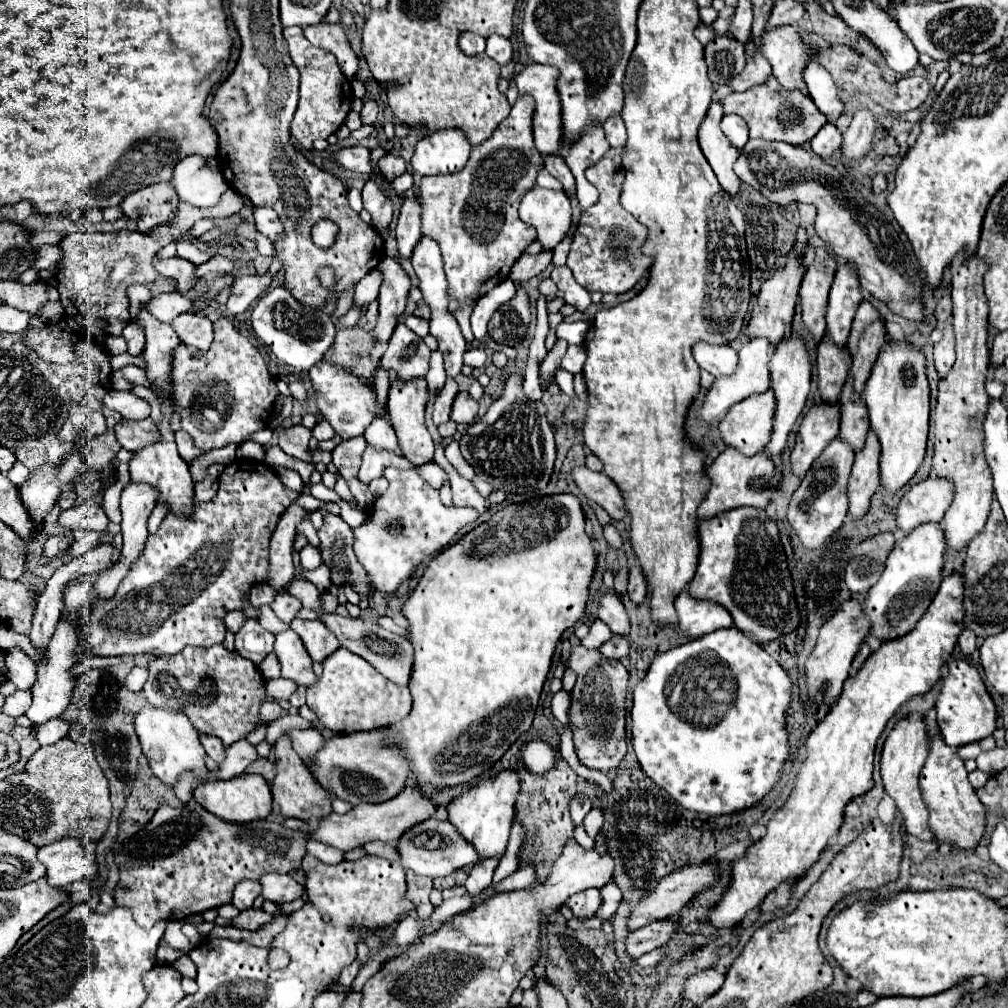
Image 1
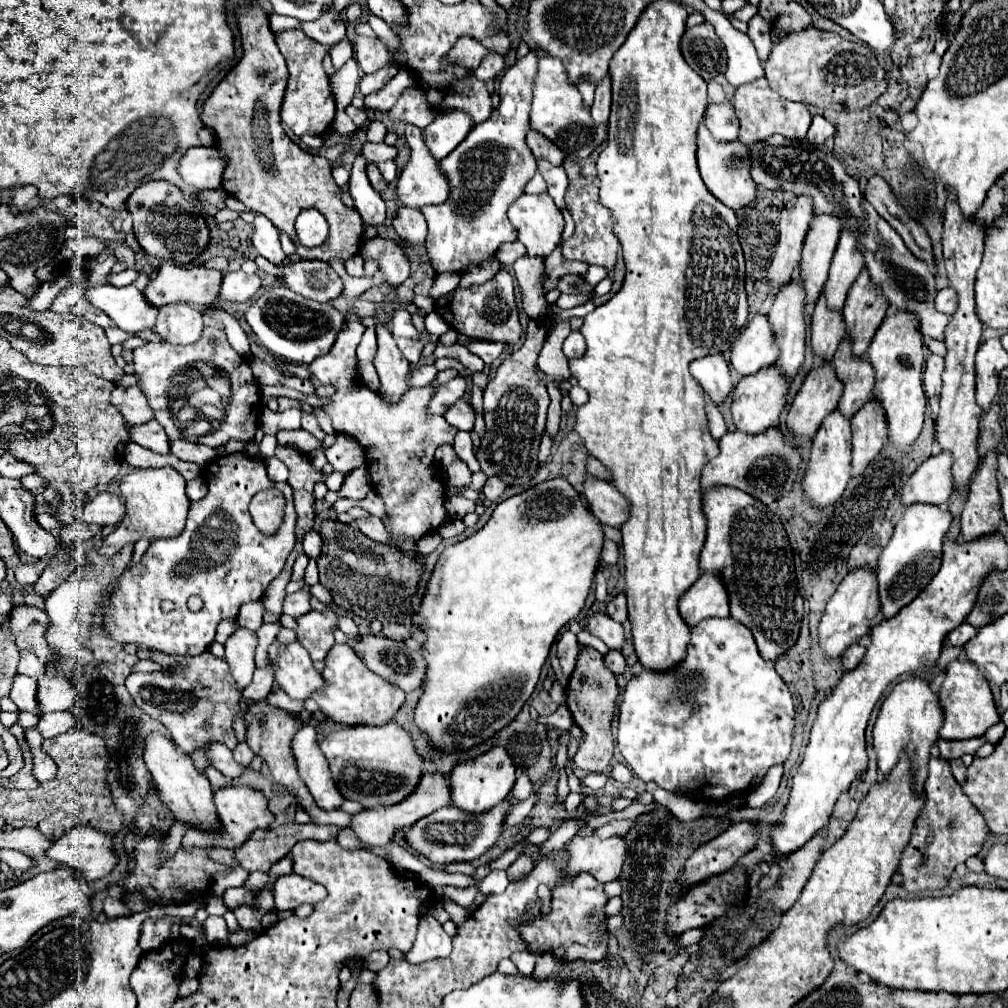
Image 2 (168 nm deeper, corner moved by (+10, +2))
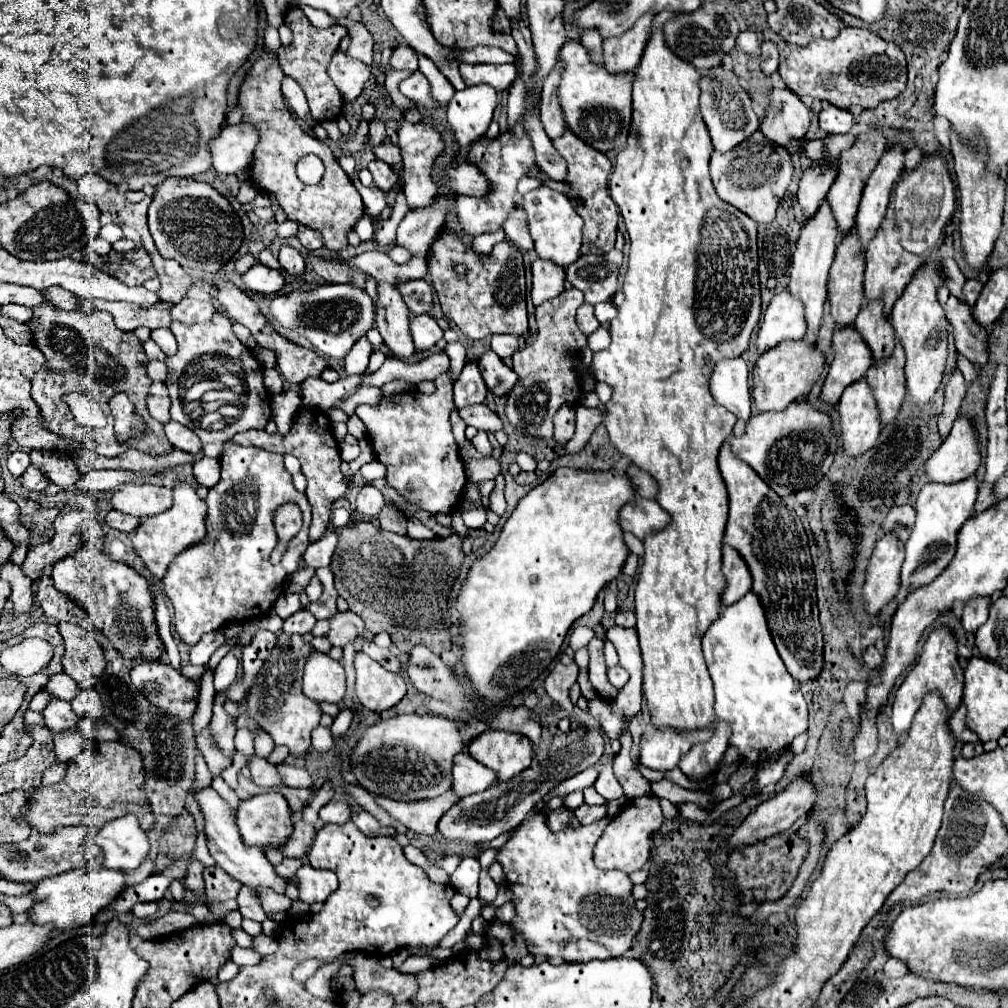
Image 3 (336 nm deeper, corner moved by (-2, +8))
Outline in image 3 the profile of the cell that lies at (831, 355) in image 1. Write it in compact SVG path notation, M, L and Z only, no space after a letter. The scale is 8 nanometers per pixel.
M846 234L838 246L836 246L836 258L830 268L830 278L828 278L828 302L832 310L832 318L838 328L852 326L854 318L858 316L862 304L864 304L864 290L862 290L862 278L864 278L864 256L860 254L860 244L854 234Z

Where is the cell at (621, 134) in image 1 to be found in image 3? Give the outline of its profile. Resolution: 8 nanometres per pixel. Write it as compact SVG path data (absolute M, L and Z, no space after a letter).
M646 14L624 36L604 40L604 62L610 74L626 74L636 70L646 38L650 34L652 18L652 14Z

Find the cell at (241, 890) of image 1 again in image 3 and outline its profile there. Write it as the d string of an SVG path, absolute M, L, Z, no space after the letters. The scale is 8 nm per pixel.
M284 858L274 870L276 874L280 874L280 878L284 878L286 882L290 882L290 878L296 874L296 870L302 866L300 860L290 860L290 858Z

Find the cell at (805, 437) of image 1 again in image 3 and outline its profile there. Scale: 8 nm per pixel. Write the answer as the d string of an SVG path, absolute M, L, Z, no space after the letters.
M852 326L834 332L832 350L834 360L820 392L820 402L828 406L836 406L842 390L864 378L868 368L872 366L872 354Z

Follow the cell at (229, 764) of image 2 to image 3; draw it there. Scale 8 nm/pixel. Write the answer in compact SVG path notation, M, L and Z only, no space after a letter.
M254 754L252 758L248 758L248 764L246 766L248 766L250 774L252 774L252 780L258 786L262 786L262 788L274 788L274 786L280 786L282 784L282 780L280 780L274 764L266 762L264 758L260 758L260 756Z

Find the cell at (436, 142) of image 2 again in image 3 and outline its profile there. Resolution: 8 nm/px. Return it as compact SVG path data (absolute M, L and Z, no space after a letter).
M488 84L466 86L452 96L446 106L446 116L448 126L462 148L468 148L474 140L486 134L496 104L496 90Z

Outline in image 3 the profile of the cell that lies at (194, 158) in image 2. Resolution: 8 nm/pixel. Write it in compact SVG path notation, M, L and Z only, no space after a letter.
M248 124L222 128L222 132L216 138L212 138L212 142L208 142L214 170L218 174L236 174L240 170L246 170L256 144L258 132Z

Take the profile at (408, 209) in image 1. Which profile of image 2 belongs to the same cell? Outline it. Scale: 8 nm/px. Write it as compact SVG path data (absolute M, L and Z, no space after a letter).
M406 124L404 136L406 136L410 148L412 148L412 158L398 178L398 204L400 206L410 206L410 208L422 208L426 204L440 204L440 202L448 200L448 196L450 196L448 178L440 170L434 156L428 152L426 144L422 142L422 130L412 126L412 124Z

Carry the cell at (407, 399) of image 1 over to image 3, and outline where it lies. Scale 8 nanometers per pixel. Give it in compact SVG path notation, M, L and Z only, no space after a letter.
M380 282L378 284L378 310L376 310L376 326L384 338L384 344L390 348L396 358L414 356L414 344L408 330L408 308L396 290L394 284Z

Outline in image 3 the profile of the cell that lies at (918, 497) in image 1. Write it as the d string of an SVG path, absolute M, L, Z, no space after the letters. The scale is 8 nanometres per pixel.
M960 416L942 446L928 458L926 476L932 482L954 484L970 478L980 462L976 432L966 416Z

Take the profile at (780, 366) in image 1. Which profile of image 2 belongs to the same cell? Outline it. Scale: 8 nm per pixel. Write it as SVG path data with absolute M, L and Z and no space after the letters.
M798 276L790 278L788 284L784 284L784 288L780 288L780 292L776 294L776 300L768 312L768 318L770 318L770 324L776 332L776 344L780 348L780 360L776 362L786 380L792 382L798 368L802 366L804 362L804 350L806 350L806 314L804 314L804 304L806 304L806 294L804 294L804 288L802 288L802 282Z

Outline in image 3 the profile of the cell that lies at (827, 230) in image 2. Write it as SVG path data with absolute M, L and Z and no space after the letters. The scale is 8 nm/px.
M868 132L868 134L860 134L852 146L852 150L846 150L840 158L840 172L836 176L836 182L832 184L832 190L828 192L828 204L830 210L834 214L836 220L836 228L838 228L838 236L842 238L842 234L848 234L854 226L856 220L856 212L858 212L858 204L864 192L864 186L876 166L876 162L882 158L882 154L886 152L886 140L880 132Z

